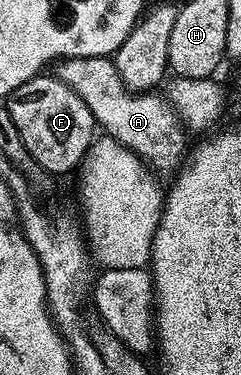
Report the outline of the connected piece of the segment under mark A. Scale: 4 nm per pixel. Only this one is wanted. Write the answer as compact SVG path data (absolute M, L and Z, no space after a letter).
M108 56L73 58L79 63L79 87L74 87L75 83L67 84L81 97L93 113L96 124L106 134L116 138L151 165L167 163L175 158L178 160L184 154L187 147L183 137L184 130L179 128L176 116L165 106L162 98L157 99L153 93L135 94L127 91L114 62Z

